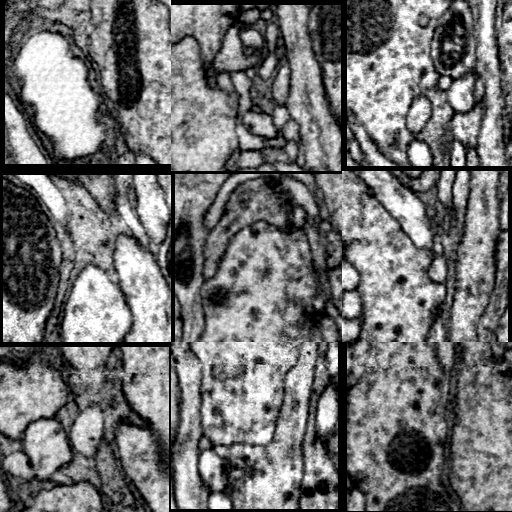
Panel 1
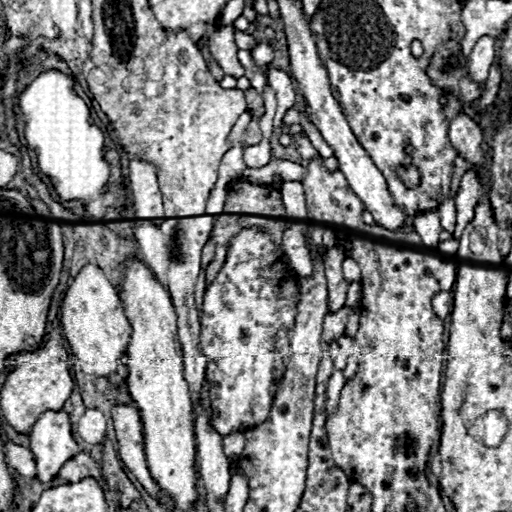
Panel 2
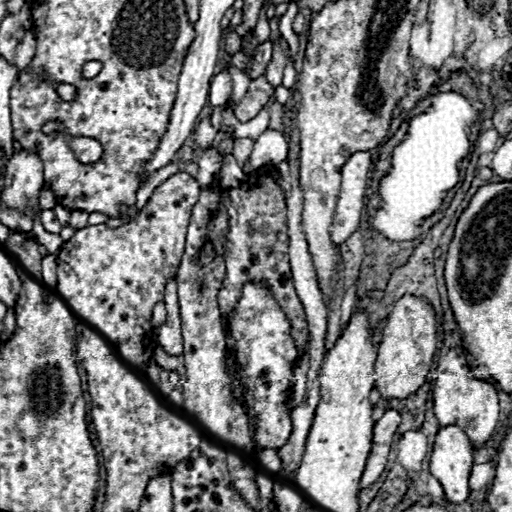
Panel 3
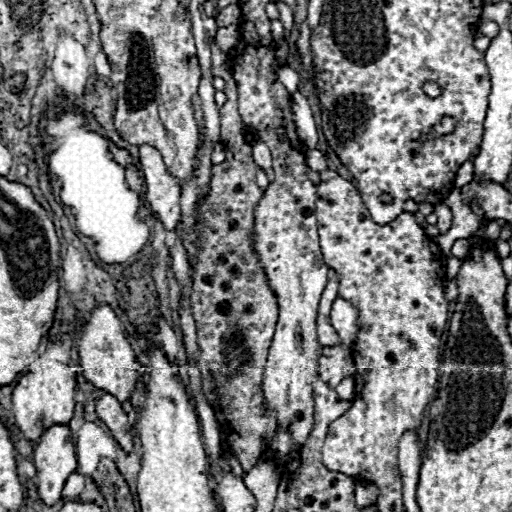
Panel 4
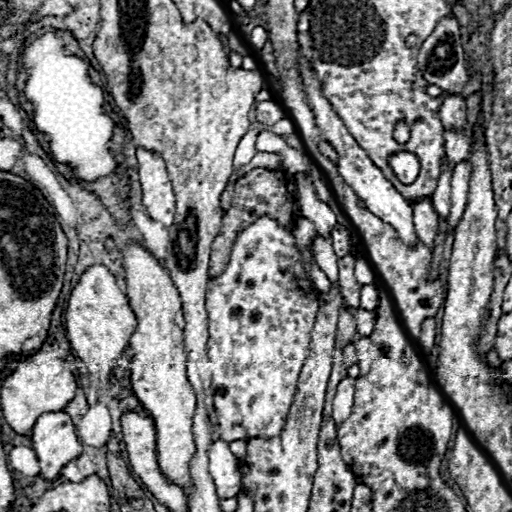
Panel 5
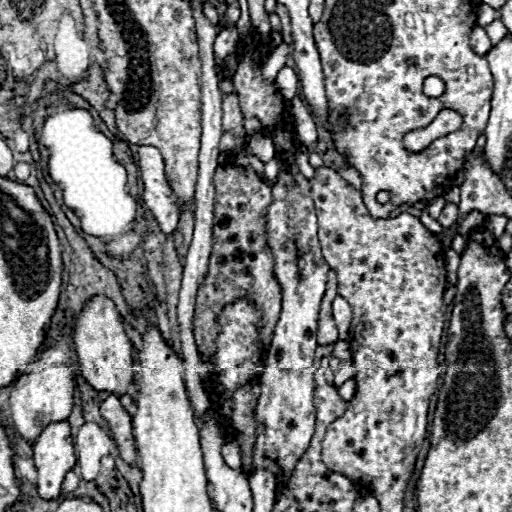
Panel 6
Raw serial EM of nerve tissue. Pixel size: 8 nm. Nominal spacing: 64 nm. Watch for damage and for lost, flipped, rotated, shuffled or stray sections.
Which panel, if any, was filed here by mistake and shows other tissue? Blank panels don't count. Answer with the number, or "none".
none

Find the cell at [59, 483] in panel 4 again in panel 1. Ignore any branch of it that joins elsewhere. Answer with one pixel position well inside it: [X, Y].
[45, 442]

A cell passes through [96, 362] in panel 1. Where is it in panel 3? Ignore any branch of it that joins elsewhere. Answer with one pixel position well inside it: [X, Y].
[404, 355]

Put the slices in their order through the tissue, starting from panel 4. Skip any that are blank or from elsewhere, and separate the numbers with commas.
4, 6, 3, 2, 5, 1

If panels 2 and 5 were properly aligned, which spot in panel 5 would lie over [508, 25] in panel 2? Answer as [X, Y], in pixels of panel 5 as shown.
[503, 19]

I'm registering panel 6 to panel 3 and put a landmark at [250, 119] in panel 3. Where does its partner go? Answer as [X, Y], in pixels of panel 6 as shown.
[256, 113]

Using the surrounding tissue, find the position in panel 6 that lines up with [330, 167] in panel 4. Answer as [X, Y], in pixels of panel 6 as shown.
[330, 167]

